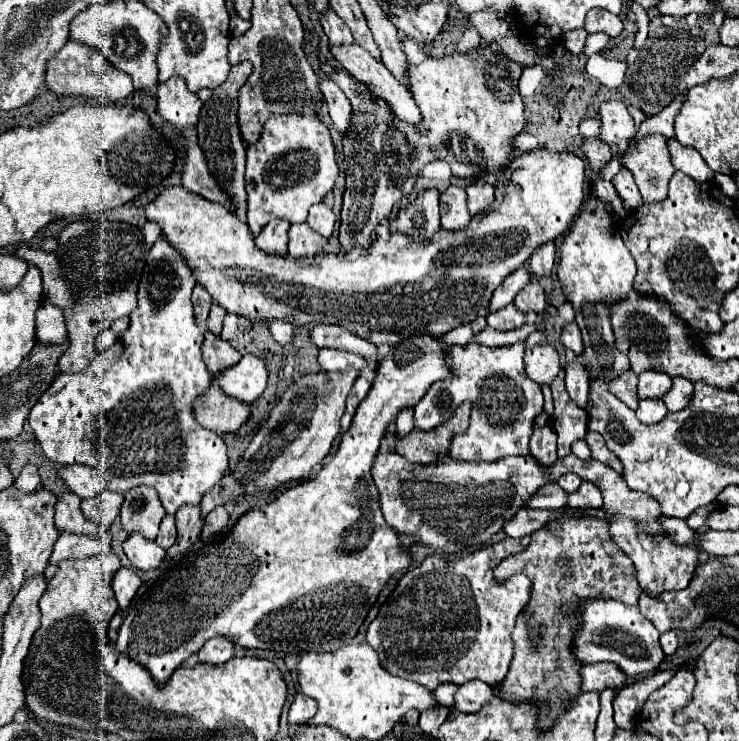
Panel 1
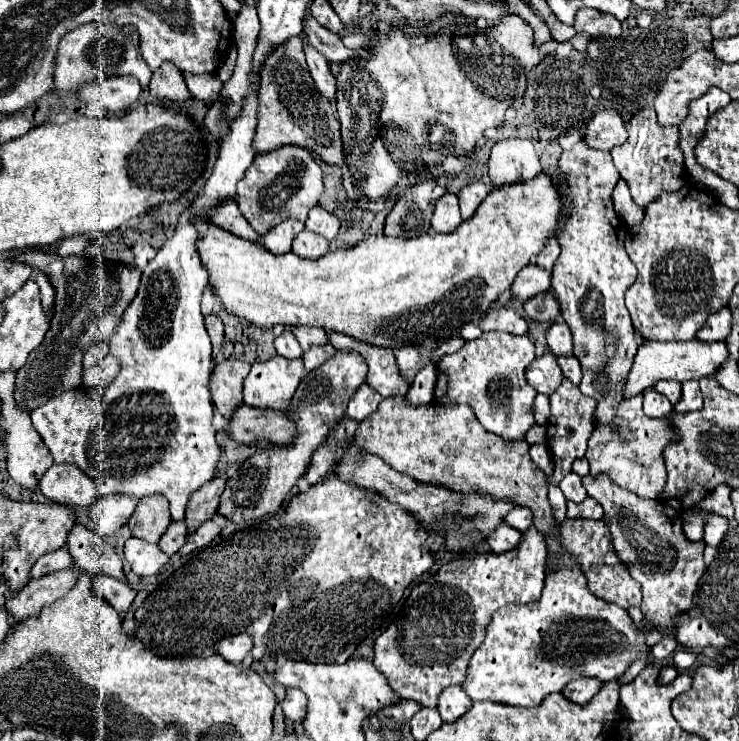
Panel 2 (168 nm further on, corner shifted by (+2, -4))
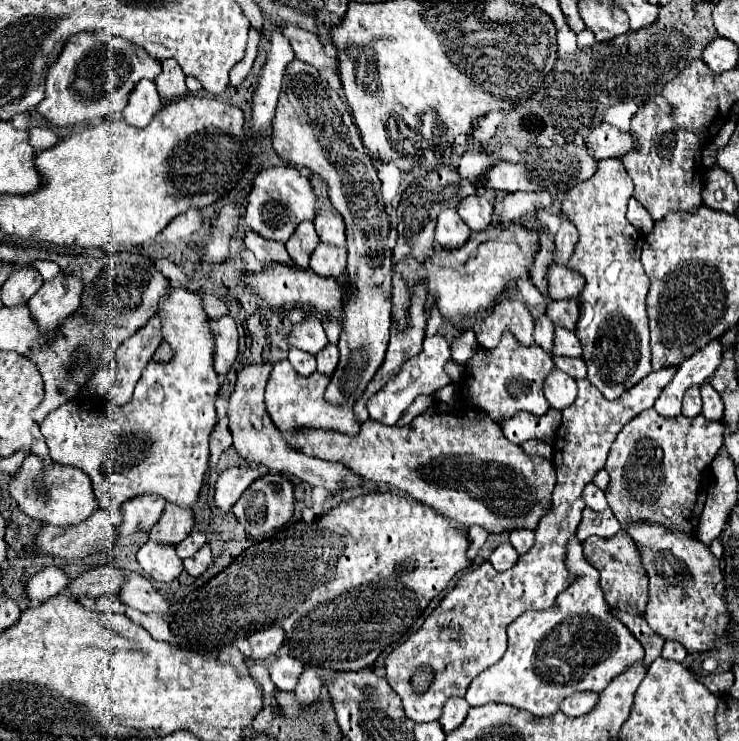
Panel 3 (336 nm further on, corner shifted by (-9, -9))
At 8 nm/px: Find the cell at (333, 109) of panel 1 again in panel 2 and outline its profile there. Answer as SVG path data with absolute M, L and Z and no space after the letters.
M306 44L304 52L306 52L308 70L314 78L314 84L318 88L318 92L324 94L324 98L328 98L328 102L334 102L336 100L336 78L332 78L328 60L322 54L318 54L316 48L312 48L310 44Z

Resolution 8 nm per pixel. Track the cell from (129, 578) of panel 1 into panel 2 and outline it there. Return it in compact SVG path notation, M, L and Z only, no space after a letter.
M96 576L94 590L102 600L106 600L118 612L126 612L136 596L136 590L132 590L126 582L120 582L118 578L112 576Z

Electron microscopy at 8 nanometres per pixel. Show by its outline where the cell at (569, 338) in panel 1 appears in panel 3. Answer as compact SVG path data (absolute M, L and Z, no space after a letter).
M555 327L553 355L563 355L563 357L581 357L581 343L579 343L575 331L567 331L565 327Z

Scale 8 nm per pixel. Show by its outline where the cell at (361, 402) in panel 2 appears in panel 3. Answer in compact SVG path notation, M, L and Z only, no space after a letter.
M427 335L421 353L407 359L403 363L401 371L393 379L389 379L387 385L381 391L377 391L373 397L369 397L369 401L367 401L369 417L383 423L383 425L395 425L397 419L415 401L417 395L433 395L437 389L451 383L451 377L445 373L445 365L449 361L451 361L449 341L445 337L441 337L441 335Z

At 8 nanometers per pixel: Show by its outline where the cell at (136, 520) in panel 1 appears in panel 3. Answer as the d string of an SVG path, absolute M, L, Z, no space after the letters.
M167 503L161 519L151 527L149 539L177 545L193 531L193 525L195 525L195 517L191 509Z

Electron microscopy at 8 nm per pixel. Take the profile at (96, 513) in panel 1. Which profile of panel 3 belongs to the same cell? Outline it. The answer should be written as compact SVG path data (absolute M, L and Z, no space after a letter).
M139 495L123 505L123 525L121 535L131 535L137 531L149 531L161 517L165 509L165 499L161 495Z

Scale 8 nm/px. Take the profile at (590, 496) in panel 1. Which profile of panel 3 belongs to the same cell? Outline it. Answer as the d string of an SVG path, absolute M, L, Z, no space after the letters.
M585 507L581 525L579 525L579 529L577 529L577 539L579 539L581 545L583 545L583 543L587 541L587 537L591 537L591 535L599 535L599 537L603 537L603 539L609 539L609 537L613 537L613 535L619 531L619 527L621 527L619 521L615 519L615 515L613 515L609 509L597 513L597 511L591 511L589 507Z

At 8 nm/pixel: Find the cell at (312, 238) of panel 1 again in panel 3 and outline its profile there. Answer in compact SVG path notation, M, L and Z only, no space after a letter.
M321 243L315 253L311 255L309 269L315 271L319 277L341 277L345 273L347 253L343 247L331 247L327 243Z

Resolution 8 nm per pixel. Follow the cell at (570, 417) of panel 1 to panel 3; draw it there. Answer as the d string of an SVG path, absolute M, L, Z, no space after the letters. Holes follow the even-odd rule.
M677 367L653 371L615 401L607 401L589 379L577 381L579 395L571 407L563 409L563 425L557 429L553 443L553 465L557 471L553 503L549 515L545 515L535 529L535 545L531 551L521 555L517 565L505 573L497 573L491 563L481 563L467 571L457 581L455 589L451 589L439 607L427 617L423 627L399 645L385 661L387 681L403 699L405 715L409 719L415 723L437 721L441 717L443 703L449 697L465 697L471 679L503 657L507 649L507 625L527 609L551 607L557 595L575 581L575 575L571 575L565 565L565 547L567 537L577 531L581 511L585 509L585 501L581 499L583 487L593 481L599 469L605 467L615 435L635 415L653 407L661 389L673 379L675 371ZM423 665L429 665L435 671L435 681L429 693L417 695L411 687L411 677Z

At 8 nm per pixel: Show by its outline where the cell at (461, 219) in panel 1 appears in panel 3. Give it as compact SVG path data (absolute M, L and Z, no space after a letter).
M443 209L437 217L437 227L435 227L435 243L443 249L457 249L469 239L471 231L469 227L459 219L457 211Z

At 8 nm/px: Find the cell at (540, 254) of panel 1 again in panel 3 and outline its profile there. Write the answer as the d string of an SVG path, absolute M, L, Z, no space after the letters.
M563 213L559 215L559 219L561 219L561 225L559 225L559 231L555 235L555 245L557 245L555 261L559 265L565 265L573 253L575 243L577 243L577 227Z

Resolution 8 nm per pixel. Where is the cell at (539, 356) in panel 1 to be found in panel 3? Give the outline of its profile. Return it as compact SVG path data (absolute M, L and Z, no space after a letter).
M553 369L549 373L549 377L543 383L543 389L545 389L545 397L549 405L559 411L569 407L577 397L577 383L559 369Z

